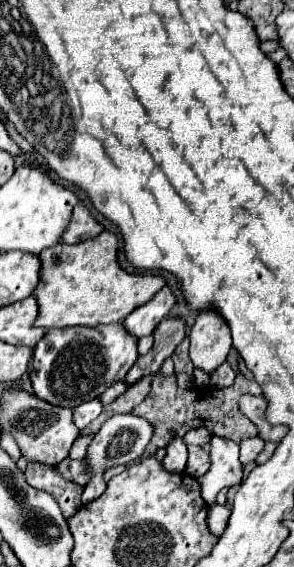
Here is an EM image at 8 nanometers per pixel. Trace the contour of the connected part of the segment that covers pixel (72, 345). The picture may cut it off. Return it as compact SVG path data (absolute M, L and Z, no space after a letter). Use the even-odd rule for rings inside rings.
M122 323L96 327L102 341L80 341L80 329L86 327L46 331L46 335L38 341L38 347L34 347L32 355L30 381L34 395L66 409L74 409L86 401L100 397L112 383L126 377L138 357L136 339L124 331Z

